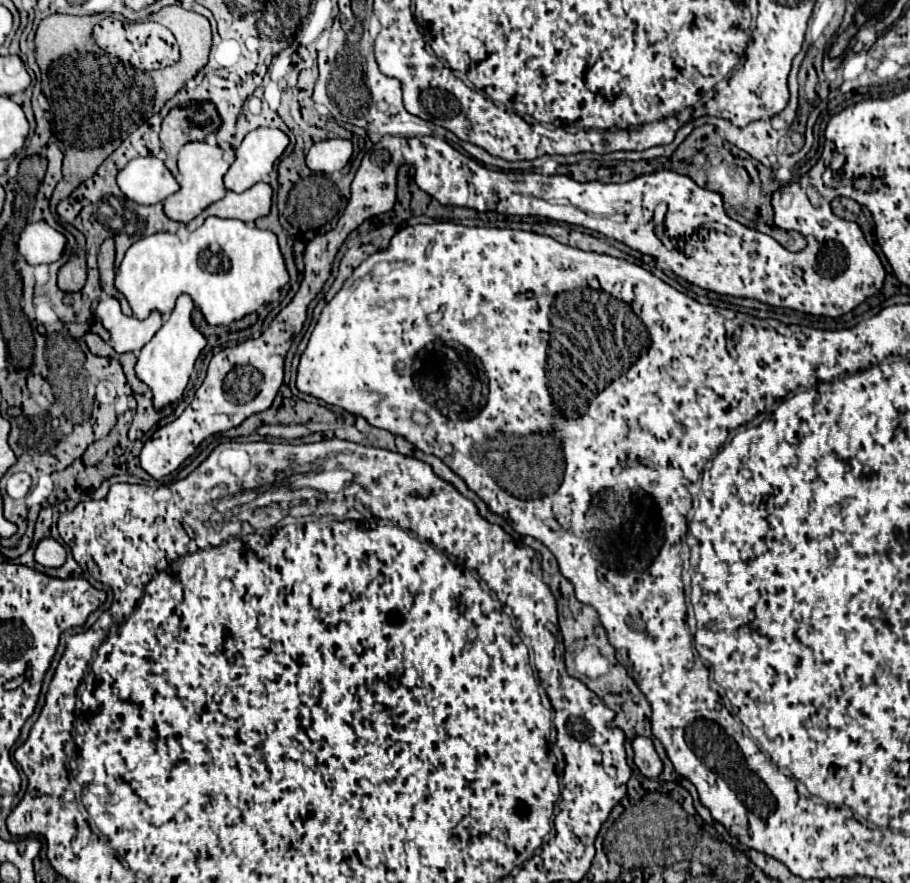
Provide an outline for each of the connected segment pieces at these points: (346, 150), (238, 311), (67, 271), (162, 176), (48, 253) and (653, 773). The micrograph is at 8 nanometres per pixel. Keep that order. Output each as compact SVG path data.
M334 138L334 140L322 140L314 144L306 156L306 164L314 172L326 172L332 174L336 170L342 170L350 156L352 156L352 142Z
M216 216L206 218L206 222L184 242L178 238L178 234L152 234L134 242L128 248L114 280L116 290L124 294L138 320L144 320L152 310L170 314L180 292L186 292L192 296L194 304L200 308L210 326L228 326L242 320L246 314L257 312L260 306L279 304L284 284L288 284L288 270L284 266L276 234L260 230L242 220L224 220Z
M78 234L78 252L76 256L64 264L58 272L58 288L62 292L78 292L82 290L84 282L86 282L86 250L84 250L84 236Z
M136 158L118 174L120 190L136 204L158 204L178 192L178 182L160 158Z
M46 222L28 224L18 242L18 250L28 264L52 264L62 256L64 246L66 238Z
M638 736L638 738L634 738L632 748L634 748L634 764L638 766L638 770L646 778L656 780L662 774L664 766L662 766L662 760L652 746L652 740L644 738L644 736Z

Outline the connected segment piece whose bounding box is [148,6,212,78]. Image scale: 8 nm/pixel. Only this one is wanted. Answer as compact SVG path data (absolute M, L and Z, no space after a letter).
M166 6L160 12L150 14L148 20L166 24L166 28L174 34L180 46L180 56L188 56L188 78L192 78L208 62L212 30L210 22L202 14L178 8L180 6Z

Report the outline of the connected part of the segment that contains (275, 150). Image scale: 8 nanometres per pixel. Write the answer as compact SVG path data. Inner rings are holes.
M256 128L246 134L236 148L236 160L224 176L226 190L244 192L262 182L274 168L274 162L284 154L288 136L276 128Z

